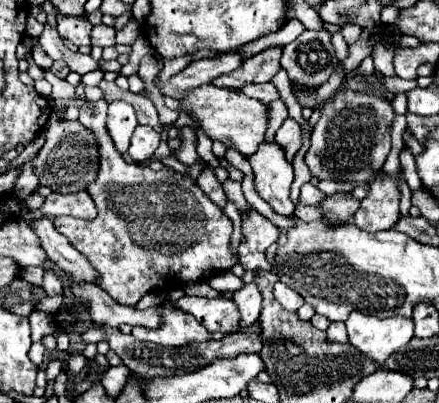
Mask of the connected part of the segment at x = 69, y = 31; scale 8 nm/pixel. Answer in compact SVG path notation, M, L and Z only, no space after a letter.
M51 3L45 5L45 11L57 17L57 31L63 39L69 39L73 45L81 47L81 45L91 45L89 41L89 33L93 29L93 25L87 19L73 19L73 17L63 17L59 13L55 13L55 9L51 7Z

